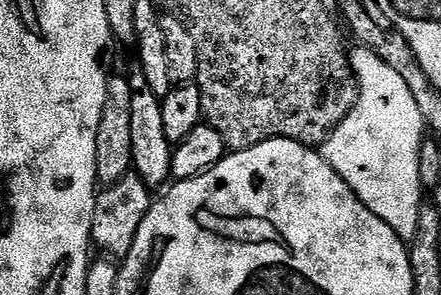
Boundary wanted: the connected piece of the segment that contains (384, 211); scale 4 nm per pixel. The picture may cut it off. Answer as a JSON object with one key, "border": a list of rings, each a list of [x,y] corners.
{"border":[[[358,47],[350,53],[350,66],[358,78],[358,98],[352,111],[332,131],[324,146],[324,156],[328,164],[352,187],[352,191],[366,206],[403,241],[410,243],[416,235],[418,209],[424,204],[424,186],[420,183],[420,147],[424,140],[424,122],[412,91],[402,76],[384,63],[372,50]]]}

